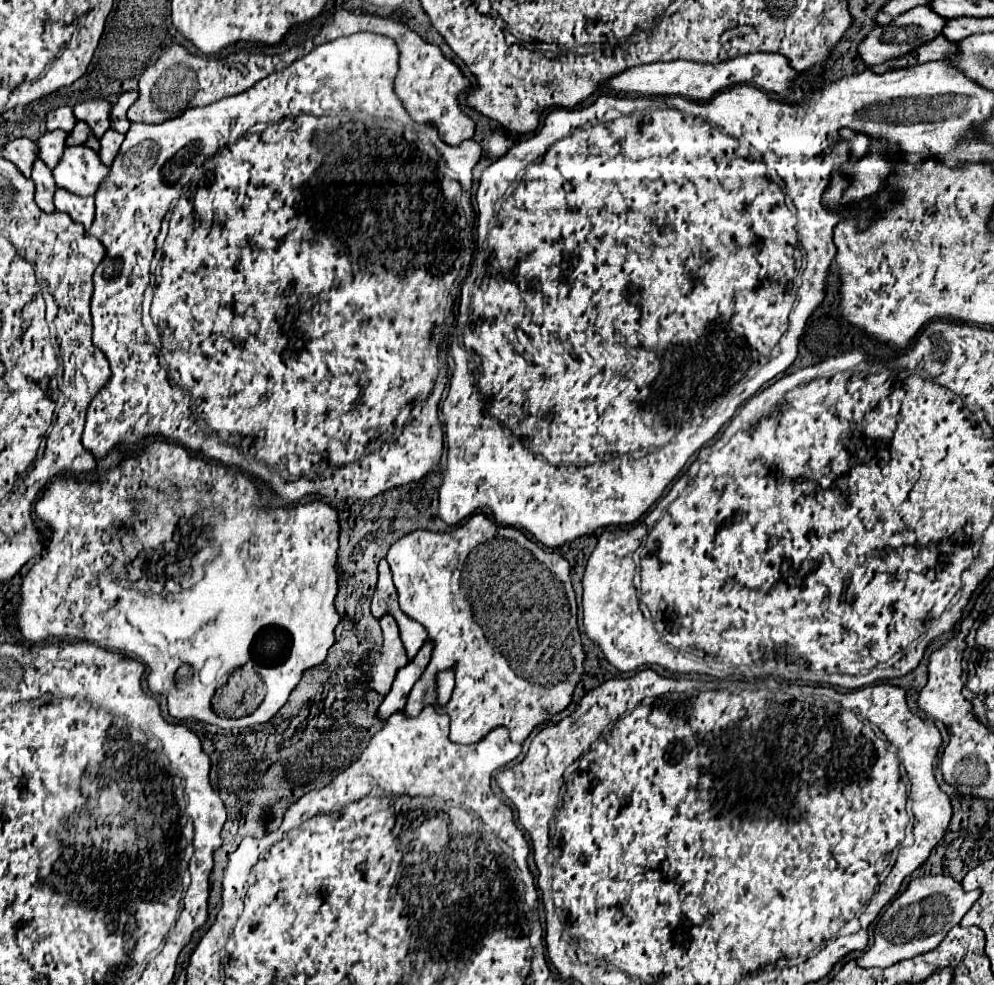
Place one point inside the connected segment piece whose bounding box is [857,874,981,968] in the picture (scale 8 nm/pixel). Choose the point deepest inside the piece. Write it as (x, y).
(920, 918)

